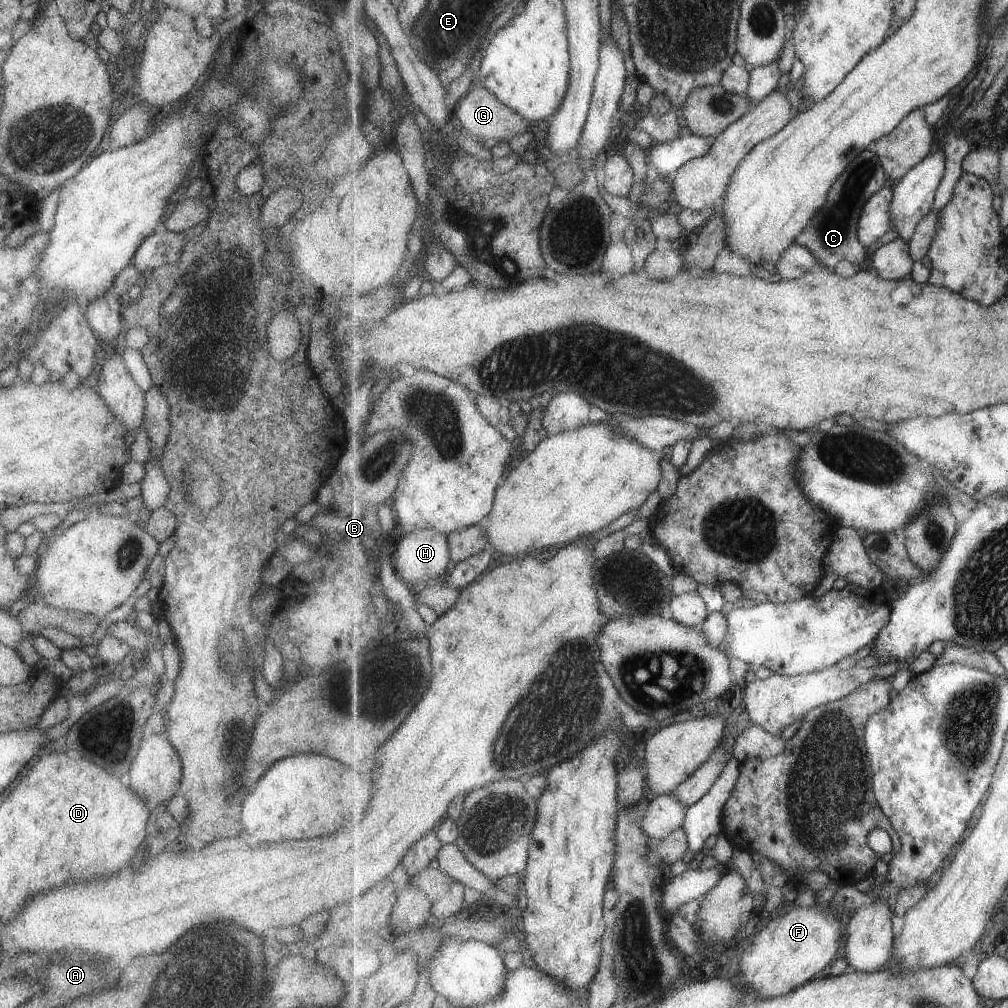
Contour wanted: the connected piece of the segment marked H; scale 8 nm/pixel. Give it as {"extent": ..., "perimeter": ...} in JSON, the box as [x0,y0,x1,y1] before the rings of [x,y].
{"extent":[397,529,452,584],"perimeter":[[[425,529],[405,534],[404,538],[397,548],[397,576],[415,584],[447,572],[452,560],[448,535]]]}

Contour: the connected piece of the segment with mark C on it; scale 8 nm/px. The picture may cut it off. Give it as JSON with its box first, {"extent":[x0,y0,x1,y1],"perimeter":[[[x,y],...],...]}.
{"extent":[796,150,888,270],"perimeter":[[[864,150],[849,166],[844,170],[844,174],[833,184],[829,191],[828,204],[824,210],[814,219],[814,222],[798,237],[796,244],[809,247],[809,250],[822,262],[821,266],[831,270],[841,262],[848,260],[857,266],[865,260],[867,256],[867,246],[858,237],[858,222],[863,212],[863,207],[867,204],[870,196],[881,190],[887,182],[888,174],[884,169],[880,157],[876,152]]]}

